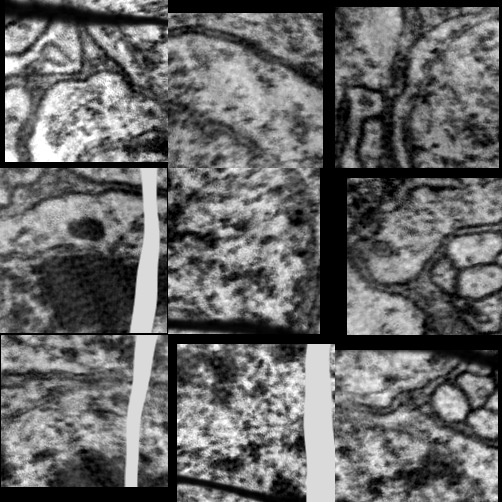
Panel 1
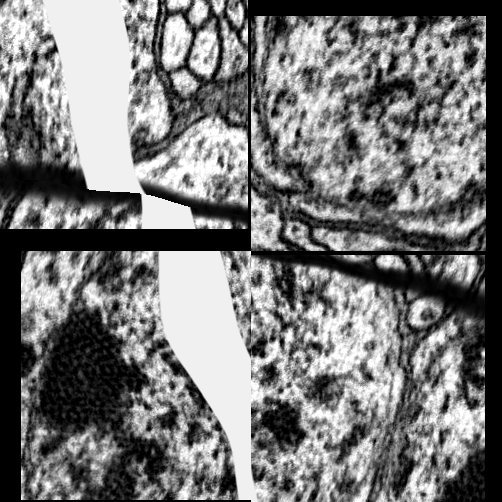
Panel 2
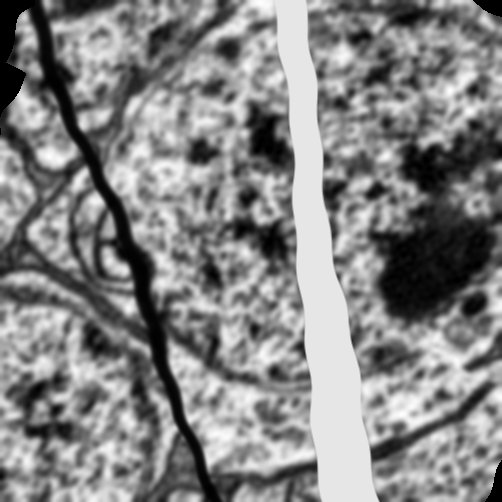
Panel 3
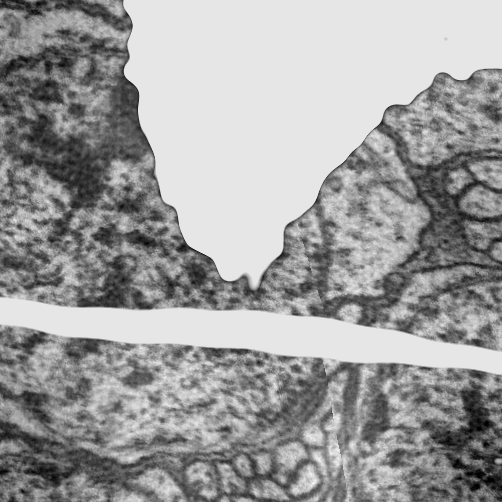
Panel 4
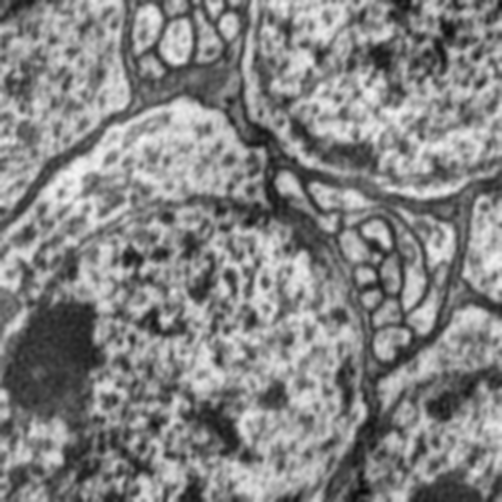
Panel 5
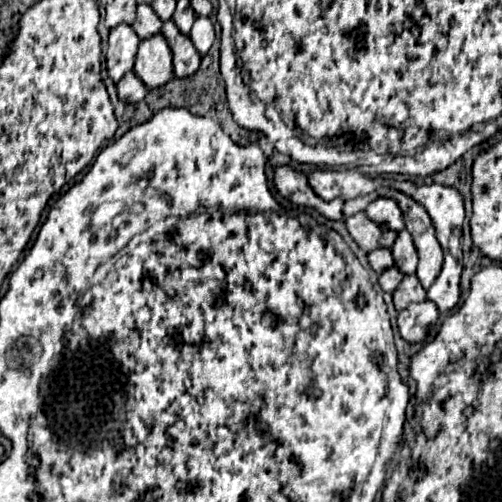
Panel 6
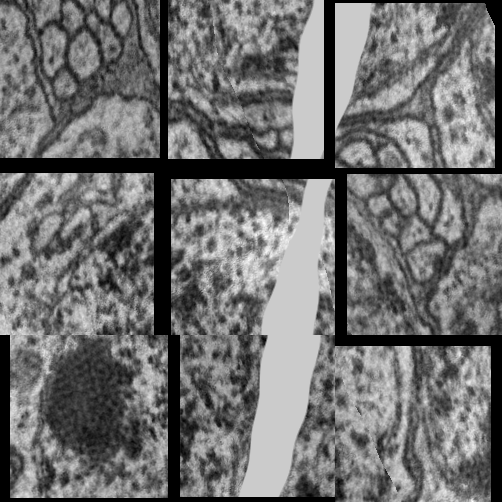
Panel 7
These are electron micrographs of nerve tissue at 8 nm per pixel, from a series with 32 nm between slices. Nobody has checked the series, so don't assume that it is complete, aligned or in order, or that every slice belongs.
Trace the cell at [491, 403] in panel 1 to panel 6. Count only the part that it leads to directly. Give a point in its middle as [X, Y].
[431, 255]

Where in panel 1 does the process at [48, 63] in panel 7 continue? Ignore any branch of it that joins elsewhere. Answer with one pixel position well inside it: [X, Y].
[469, 251]

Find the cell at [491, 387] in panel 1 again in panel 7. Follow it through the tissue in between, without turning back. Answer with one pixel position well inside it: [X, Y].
[415, 232]

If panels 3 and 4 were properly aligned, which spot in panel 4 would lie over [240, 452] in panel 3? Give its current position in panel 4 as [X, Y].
[383, 182]

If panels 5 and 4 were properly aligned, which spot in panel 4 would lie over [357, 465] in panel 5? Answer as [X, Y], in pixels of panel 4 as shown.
[74, 470]

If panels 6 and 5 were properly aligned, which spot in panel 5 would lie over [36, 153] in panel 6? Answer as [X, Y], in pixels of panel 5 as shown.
[46, 113]

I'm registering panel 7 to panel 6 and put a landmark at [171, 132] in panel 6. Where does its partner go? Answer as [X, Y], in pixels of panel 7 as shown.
[108, 119]

